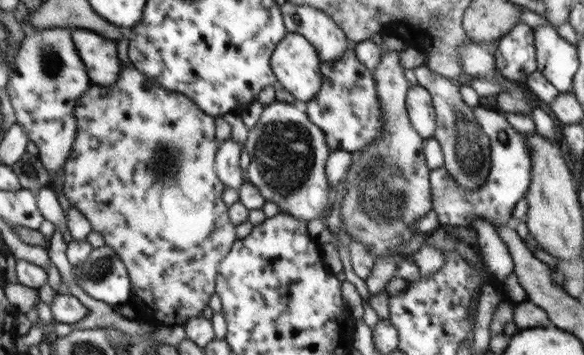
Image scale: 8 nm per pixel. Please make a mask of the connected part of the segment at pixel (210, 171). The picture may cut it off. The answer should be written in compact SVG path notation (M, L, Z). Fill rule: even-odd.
M124 63L116 83L107 86L98 86L93 83L78 100L75 113L77 118L76 140L64 167L63 192L71 206L77 208L91 222L92 231L101 233L105 244L113 247L115 252L119 254L119 258L127 268L130 279L132 307L138 315L143 315L143 320L155 319L159 323L167 323L167 326L175 326L175 323L186 323L187 319L200 316L208 307L210 297L216 293L216 275L221 260L229 254L233 243L238 240L235 232L236 226L230 221L227 213L228 207L223 202L222 195L225 185L217 178L214 170L219 142L216 138L216 119L201 111L190 97L177 91L170 92L149 79L136 67L125 66Z

